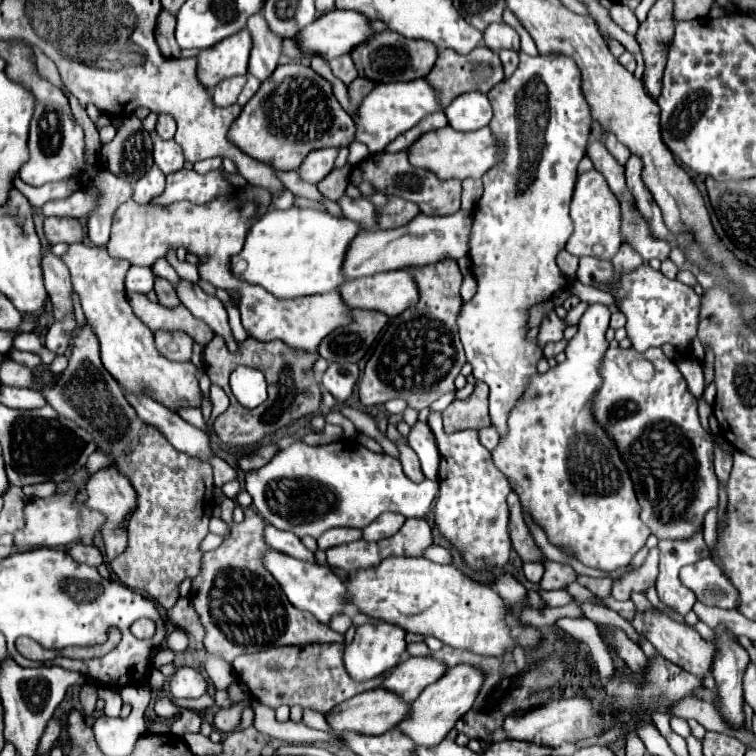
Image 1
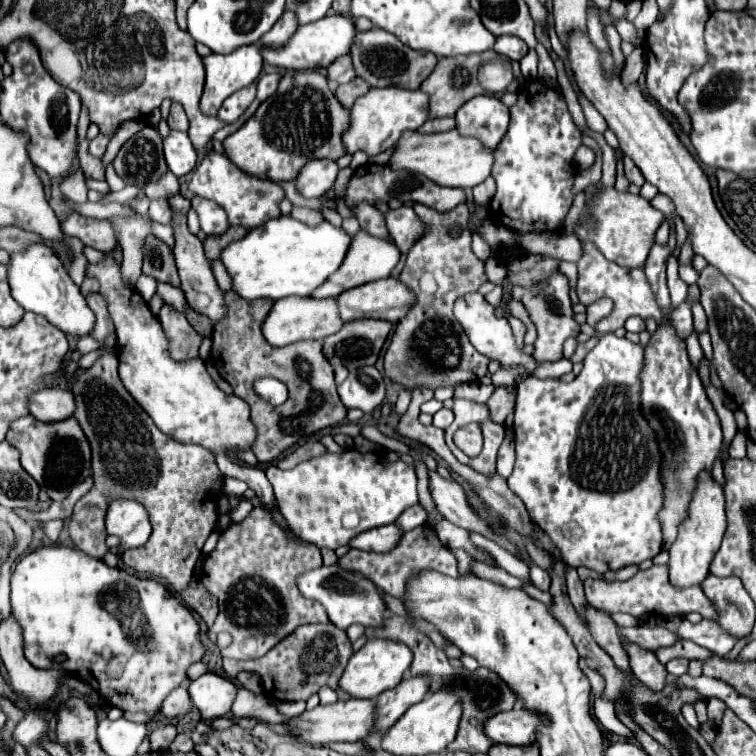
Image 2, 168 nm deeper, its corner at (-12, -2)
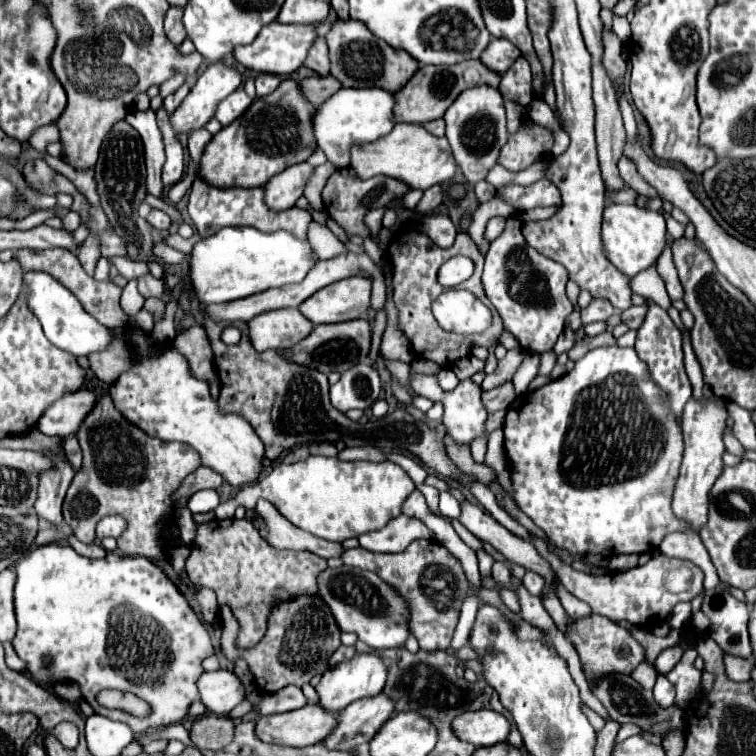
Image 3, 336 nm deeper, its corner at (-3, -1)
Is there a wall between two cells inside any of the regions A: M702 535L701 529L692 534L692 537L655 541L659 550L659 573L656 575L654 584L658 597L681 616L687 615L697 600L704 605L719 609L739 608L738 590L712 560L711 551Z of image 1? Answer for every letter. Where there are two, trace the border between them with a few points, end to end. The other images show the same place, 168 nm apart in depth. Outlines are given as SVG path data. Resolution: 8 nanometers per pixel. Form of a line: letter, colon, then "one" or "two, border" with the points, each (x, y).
A: two, border (710, 557), (702, 557), (692, 564), (685, 565), (678, 572), (679, 579), (697, 599)

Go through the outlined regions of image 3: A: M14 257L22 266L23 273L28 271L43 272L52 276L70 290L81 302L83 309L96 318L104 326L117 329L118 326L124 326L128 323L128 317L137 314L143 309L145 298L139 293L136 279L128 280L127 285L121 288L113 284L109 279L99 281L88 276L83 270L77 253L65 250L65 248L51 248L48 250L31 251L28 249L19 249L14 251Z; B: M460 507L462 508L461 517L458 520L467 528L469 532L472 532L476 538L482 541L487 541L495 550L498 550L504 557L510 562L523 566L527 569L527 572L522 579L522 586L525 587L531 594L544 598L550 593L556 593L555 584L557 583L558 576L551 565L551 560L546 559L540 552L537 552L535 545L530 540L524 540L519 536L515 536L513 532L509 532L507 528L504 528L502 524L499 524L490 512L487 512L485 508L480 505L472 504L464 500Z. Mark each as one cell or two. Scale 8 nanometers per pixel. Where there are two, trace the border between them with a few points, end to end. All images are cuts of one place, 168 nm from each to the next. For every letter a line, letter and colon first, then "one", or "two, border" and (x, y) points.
A: two, border (123, 288), (118, 304), (128, 316)
B: two, border (527, 571), (535, 571), (544, 580), (543, 590), (540, 595)

